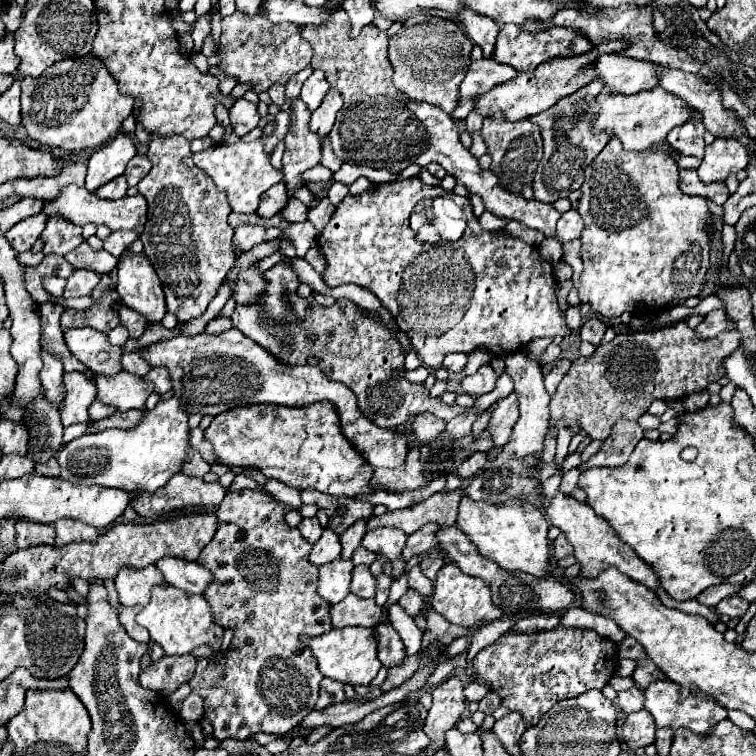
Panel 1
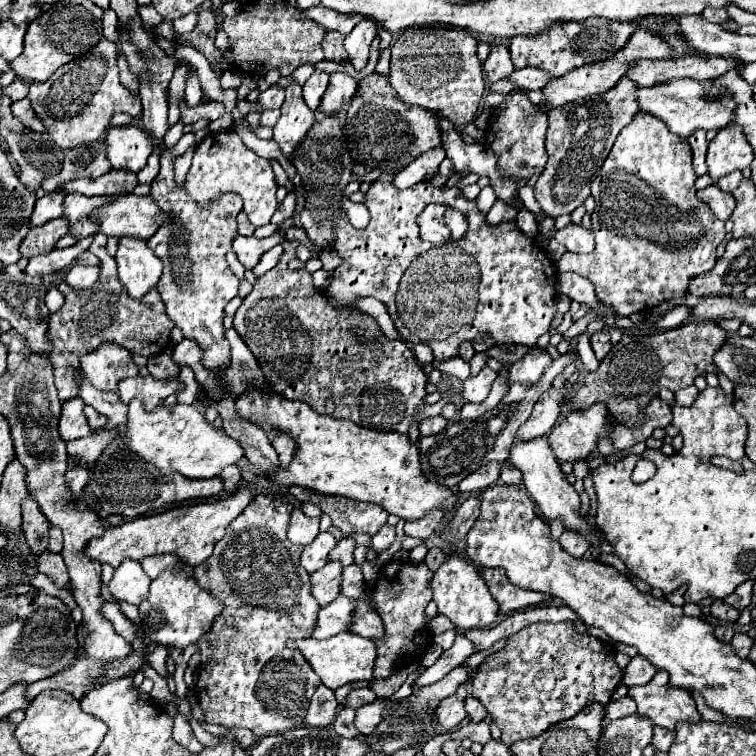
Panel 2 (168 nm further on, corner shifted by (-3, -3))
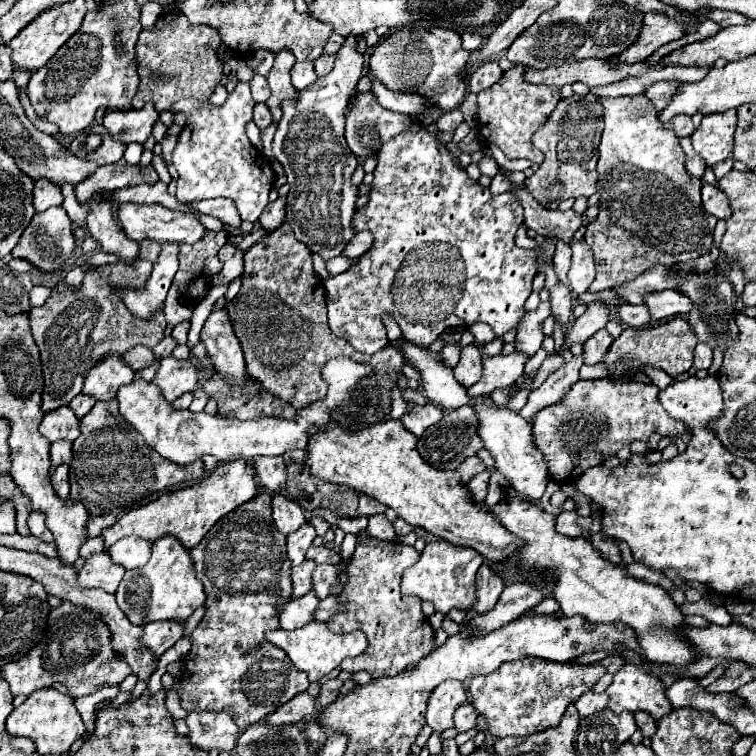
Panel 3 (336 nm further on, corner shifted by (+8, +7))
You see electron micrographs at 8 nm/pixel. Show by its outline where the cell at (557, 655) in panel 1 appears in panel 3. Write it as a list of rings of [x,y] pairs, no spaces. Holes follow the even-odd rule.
[[[526,658],[520,662],[504,664],[488,676],[472,678],[468,690],[474,708],[486,718],[486,726],[492,736],[530,736],[554,728],[566,708],[584,692],[588,692],[604,674],[604,666],[570,666],[546,662],[540,658]]]

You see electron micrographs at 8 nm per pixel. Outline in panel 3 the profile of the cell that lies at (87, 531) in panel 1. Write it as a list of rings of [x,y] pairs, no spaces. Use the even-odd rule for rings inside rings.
[[[32,510],[32,514],[28,516],[28,528],[30,528],[30,534],[44,540],[44,542],[54,542],[52,538],[52,532],[46,528],[44,524],[44,514],[42,512],[36,512]]]

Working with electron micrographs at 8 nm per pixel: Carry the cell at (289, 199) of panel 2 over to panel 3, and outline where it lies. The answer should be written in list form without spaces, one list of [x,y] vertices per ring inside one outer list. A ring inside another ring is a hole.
[[[278,198],[278,200],[270,202],[270,204],[264,208],[264,212],[262,212],[262,216],[260,216],[258,222],[262,224],[262,228],[264,228],[266,232],[274,232],[276,228],[280,228],[280,226],[284,224],[284,216],[286,216],[284,204],[286,204],[286,200],[284,200],[284,198]]]

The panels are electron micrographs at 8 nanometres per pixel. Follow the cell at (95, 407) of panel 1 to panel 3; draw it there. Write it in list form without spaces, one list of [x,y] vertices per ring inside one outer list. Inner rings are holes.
[[[82,394],[82,396],[78,396],[78,398],[74,398],[74,400],[70,402],[70,408],[74,410],[74,414],[76,414],[78,418],[84,418],[84,414],[86,414],[94,404],[96,404],[96,398]]]

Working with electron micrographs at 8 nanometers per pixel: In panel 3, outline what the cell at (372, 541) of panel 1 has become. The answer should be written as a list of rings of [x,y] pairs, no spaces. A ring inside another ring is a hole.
[[[384,514],[370,516],[366,532],[378,540],[396,540],[396,532],[392,528],[392,522]]]

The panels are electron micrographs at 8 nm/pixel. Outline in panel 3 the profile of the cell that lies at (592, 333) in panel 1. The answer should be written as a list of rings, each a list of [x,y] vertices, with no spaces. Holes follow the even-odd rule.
[[[602,328],[600,332],[596,332],[594,336],[590,336],[584,342],[584,362],[586,364],[600,364],[604,360],[604,354],[608,352],[610,344],[612,344],[612,336],[608,334],[606,328]]]

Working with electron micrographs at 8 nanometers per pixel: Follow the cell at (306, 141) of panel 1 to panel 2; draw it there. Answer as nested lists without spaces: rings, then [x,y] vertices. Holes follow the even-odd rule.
[[[289,84],[285,88],[285,102],[281,106],[281,118],[273,128],[273,140],[279,144],[283,156],[291,162],[291,154],[295,154],[295,146],[303,142],[303,136],[307,136],[307,130],[315,124],[313,112],[307,108],[301,86]]]

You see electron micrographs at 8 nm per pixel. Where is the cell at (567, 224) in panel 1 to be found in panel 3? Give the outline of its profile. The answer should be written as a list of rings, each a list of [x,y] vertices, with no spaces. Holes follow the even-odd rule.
[[[584,240],[572,244],[572,266],[568,272],[572,292],[574,294],[588,292],[594,276],[596,276],[594,258],[592,258],[592,250],[588,248],[588,244]]]

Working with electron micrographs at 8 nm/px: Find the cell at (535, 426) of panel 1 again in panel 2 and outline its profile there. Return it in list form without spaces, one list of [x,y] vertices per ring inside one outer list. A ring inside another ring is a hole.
[[[533,348],[525,358],[511,364],[509,380],[511,382],[521,382],[521,384],[527,384],[527,386],[535,386],[541,380],[543,372],[551,366],[551,362],[553,360],[545,350]]]

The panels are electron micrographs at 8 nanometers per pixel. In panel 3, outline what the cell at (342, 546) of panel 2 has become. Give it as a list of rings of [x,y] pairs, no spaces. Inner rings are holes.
[[[310,546],[308,552],[306,552],[306,558],[308,560],[314,560],[316,564],[338,564],[340,562],[340,556],[338,552],[334,550],[328,550],[328,548],[316,548],[316,546]]]

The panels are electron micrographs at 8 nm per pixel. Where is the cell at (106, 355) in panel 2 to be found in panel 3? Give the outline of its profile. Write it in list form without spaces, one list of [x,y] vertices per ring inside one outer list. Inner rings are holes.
[[[118,354],[106,356],[100,364],[96,364],[86,380],[84,394],[94,396],[96,400],[112,400],[122,384],[130,384],[134,380],[134,370],[122,362]]]

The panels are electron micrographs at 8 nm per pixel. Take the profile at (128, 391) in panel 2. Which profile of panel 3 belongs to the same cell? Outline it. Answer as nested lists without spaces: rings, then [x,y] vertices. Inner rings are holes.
[[[172,356],[160,360],[160,370],[152,380],[168,402],[174,402],[184,392],[194,392],[202,384],[200,368],[192,360],[176,360]]]

